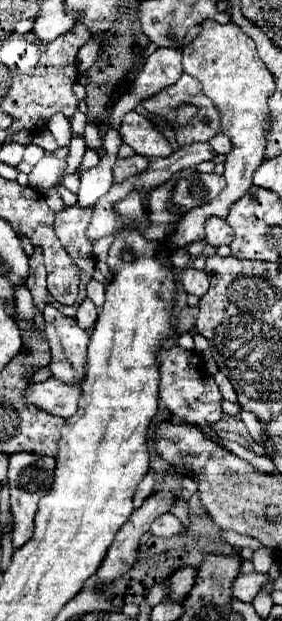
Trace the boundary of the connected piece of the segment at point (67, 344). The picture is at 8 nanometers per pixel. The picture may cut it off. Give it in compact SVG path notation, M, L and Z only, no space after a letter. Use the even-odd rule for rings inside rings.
M49 303L43 309L45 317L45 335L51 343L51 365L53 377L75 383L85 377L85 359L87 359L87 343L89 333L83 331L75 319L65 317L61 311L51 307Z

